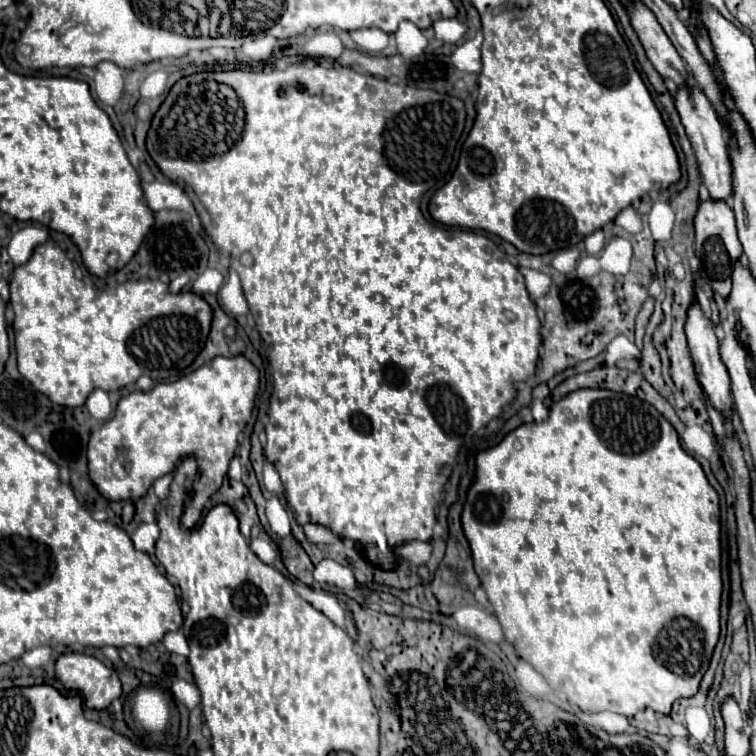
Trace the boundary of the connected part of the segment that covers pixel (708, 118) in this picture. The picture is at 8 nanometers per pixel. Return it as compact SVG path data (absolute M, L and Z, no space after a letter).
M695 85L689 91L677 91L675 107L681 115L687 137L689 137L693 149L695 149L699 169L701 169L701 175L703 175L703 183L709 191L709 197L713 201L729 201L731 193L733 193L733 169L731 169L731 159L729 159L727 135L725 135L725 129L715 115L713 105L707 101L707 97L703 97L703 91Z

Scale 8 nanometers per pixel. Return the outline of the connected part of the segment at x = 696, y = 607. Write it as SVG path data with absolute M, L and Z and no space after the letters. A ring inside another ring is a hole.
M579 389L579 391L573 391L569 393L567 397L563 397L561 401L557 401L553 407L551 407L551 415L547 421L543 423L525 423L521 427L517 427L515 431L511 431L499 445L487 449L487 451L481 451L477 455L477 473L475 473L475 483L471 485L469 493L467 493L467 501L465 501L465 507L463 507L463 515L461 515L461 523L463 523L463 531L465 531L465 537L471 545L471 553L473 553L473 563L475 563L475 571L481 579L481 587L487 591L487 597L493 605L493 611L495 611L495 617L499 619L501 627L503 627L503 635L505 639L515 647L517 655L527 661L529 665L533 665L545 679L547 683L551 685L551 689L555 689L557 693L563 693L569 703L585 709L585 711L613 711L613 713L619 713L619 715L625 715L625 717L633 717L637 711L643 711L647 707L655 709L657 713L663 713L663 715L669 715L671 713L671 705L681 699L681 697L693 697L699 689L699 683L709 667L709 661L711 661L711 655L713 655L713 649L719 641L719 609L721 609L721 525L719 525L719 495L717 491L709 485L705 473L703 473L703 467L683 451L681 443L679 443L679 435L675 433L675 429L671 429L671 423L649 403L637 399L637 397L631 397L631 395L625 395L625 393L615 393L615 391L607 391L607 389Z

